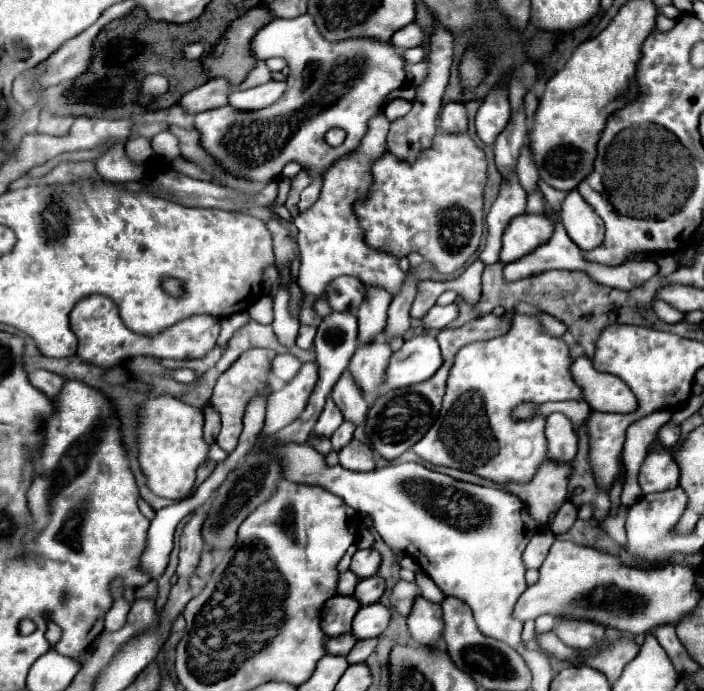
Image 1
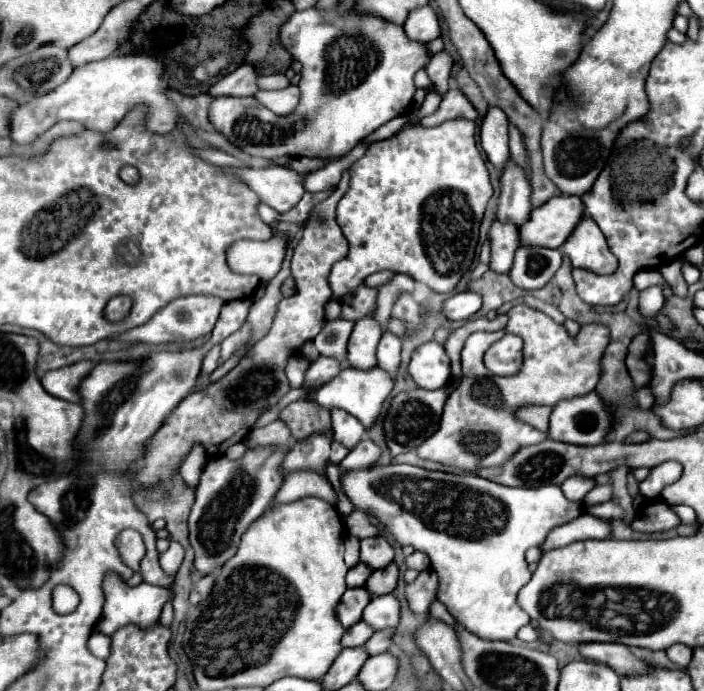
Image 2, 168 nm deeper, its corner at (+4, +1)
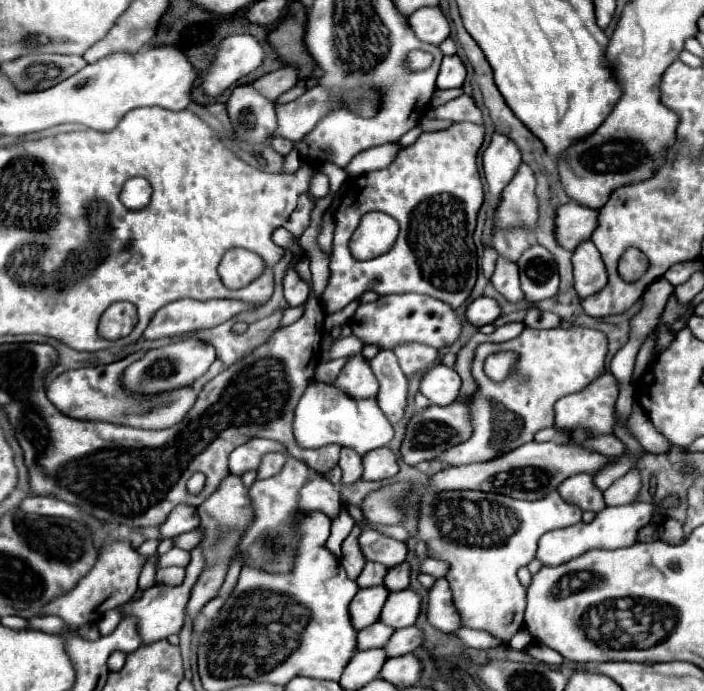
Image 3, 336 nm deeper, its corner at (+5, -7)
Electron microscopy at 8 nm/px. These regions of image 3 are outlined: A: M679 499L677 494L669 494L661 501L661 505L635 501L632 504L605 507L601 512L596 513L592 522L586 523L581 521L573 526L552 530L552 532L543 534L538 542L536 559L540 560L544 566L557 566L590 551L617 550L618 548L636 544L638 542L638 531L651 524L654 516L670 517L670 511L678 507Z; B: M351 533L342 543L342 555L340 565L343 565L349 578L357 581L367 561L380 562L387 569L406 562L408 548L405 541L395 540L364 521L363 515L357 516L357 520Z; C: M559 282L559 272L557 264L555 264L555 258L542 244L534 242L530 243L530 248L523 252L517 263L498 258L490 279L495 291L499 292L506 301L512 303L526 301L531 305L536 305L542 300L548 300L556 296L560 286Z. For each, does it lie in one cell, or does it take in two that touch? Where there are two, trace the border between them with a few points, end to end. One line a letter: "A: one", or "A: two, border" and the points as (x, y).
A: one
B: two, border (356, 523), (361, 527), (361, 533), (357, 541), (362, 554), (368, 560)
C: two, border (516, 263), (519, 286), (524, 300)

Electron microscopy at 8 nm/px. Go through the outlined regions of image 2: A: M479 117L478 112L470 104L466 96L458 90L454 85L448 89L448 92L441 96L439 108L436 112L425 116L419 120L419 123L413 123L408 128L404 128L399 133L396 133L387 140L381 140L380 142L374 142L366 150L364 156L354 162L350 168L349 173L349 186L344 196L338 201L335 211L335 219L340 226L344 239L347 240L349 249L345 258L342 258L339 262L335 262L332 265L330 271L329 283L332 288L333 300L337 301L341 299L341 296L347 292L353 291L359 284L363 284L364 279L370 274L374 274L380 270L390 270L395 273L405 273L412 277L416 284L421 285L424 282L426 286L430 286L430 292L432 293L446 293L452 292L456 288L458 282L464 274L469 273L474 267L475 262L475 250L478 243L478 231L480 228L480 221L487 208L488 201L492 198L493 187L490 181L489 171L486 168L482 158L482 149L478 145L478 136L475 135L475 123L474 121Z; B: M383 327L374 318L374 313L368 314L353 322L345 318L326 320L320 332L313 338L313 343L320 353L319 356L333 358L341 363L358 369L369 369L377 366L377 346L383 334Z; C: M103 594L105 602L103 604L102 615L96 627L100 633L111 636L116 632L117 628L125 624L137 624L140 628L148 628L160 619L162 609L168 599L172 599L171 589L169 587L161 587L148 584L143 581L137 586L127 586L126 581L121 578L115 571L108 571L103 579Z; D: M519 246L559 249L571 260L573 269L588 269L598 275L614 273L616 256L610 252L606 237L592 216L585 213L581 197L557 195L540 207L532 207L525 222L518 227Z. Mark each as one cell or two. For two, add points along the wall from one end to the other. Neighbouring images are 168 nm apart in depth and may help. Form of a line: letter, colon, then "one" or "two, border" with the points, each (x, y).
A: two, border (473, 121), (465, 118), (455, 118), (447, 119), (429, 127), (418, 124)
B: two, border (355, 323), (347, 341), (345, 361)
C: one
D: two, border (584, 212), (571, 230), (559, 248)

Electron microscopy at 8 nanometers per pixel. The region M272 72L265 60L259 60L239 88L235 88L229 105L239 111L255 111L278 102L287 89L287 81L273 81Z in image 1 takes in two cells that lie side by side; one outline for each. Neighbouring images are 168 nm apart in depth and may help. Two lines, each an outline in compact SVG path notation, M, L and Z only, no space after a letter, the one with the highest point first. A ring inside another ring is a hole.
M259 60L253 71L248 74L247 78L239 85L239 90L250 89L264 85L272 80L272 72L270 68L266 66L265 60Z
M270 81L264 85L250 89L235 88L229 98L229 105L239 111L255 111L265 109L279 101L287 89L287 81Z

